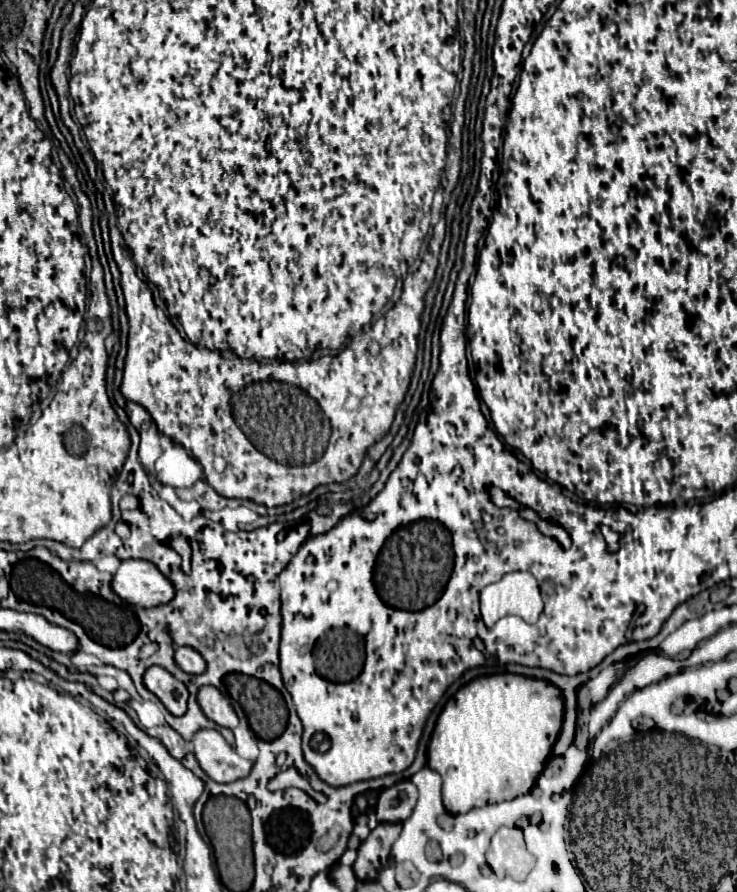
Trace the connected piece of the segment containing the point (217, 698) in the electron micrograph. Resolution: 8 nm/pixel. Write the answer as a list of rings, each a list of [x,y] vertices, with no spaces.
[[[202,686],[198,690],[198,704],[202,712],[218,726],[224,726],[224,728],[238,726],[238,716],[234,714],[230,702],[214,686]]]

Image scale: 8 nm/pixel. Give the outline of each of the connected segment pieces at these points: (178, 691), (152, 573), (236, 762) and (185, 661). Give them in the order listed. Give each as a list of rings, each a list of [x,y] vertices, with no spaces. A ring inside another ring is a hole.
[[[150,666],[144,674],[144,686],[162,700],[166,710],[174,716],[182,716],[186,712],[188,690],[186,686],[176,680],[168,670],[160,666]]]
[[[124,560],[112,576],[112,590],[130,606],[154,608],[174,598],[170,580],[146,560]]]
[[[198,730],[192,738],[194,756],[202,770],[216,782],[234,782],[248,774],[252,762],[236,754],[218,730]]]
[[[178,646],[174,652],[174,660],[188,674],[200,674],[206,668],[204,658],[190,646]]]

